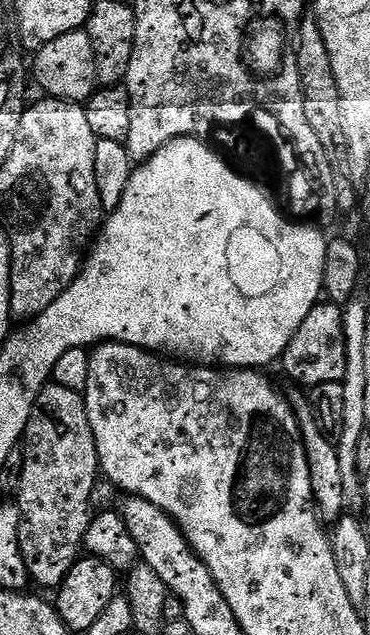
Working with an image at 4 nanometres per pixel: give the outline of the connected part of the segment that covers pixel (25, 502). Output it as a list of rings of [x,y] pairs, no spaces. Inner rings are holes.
[[[54,382],[44,387],[33,405],[21,446],[23,472],[17,492],[17,502],[23,514],[19,530],[21,553],[25,557],[25,565],[29,565],[32,584],[40,583],[43,587],[58,589],[65,581],[69,569],[73,569],[76,559],[80,558],[83,539],[93,518],[91,494],[95,491],[95,482],[101,479],[99,454],[83,395]]]

